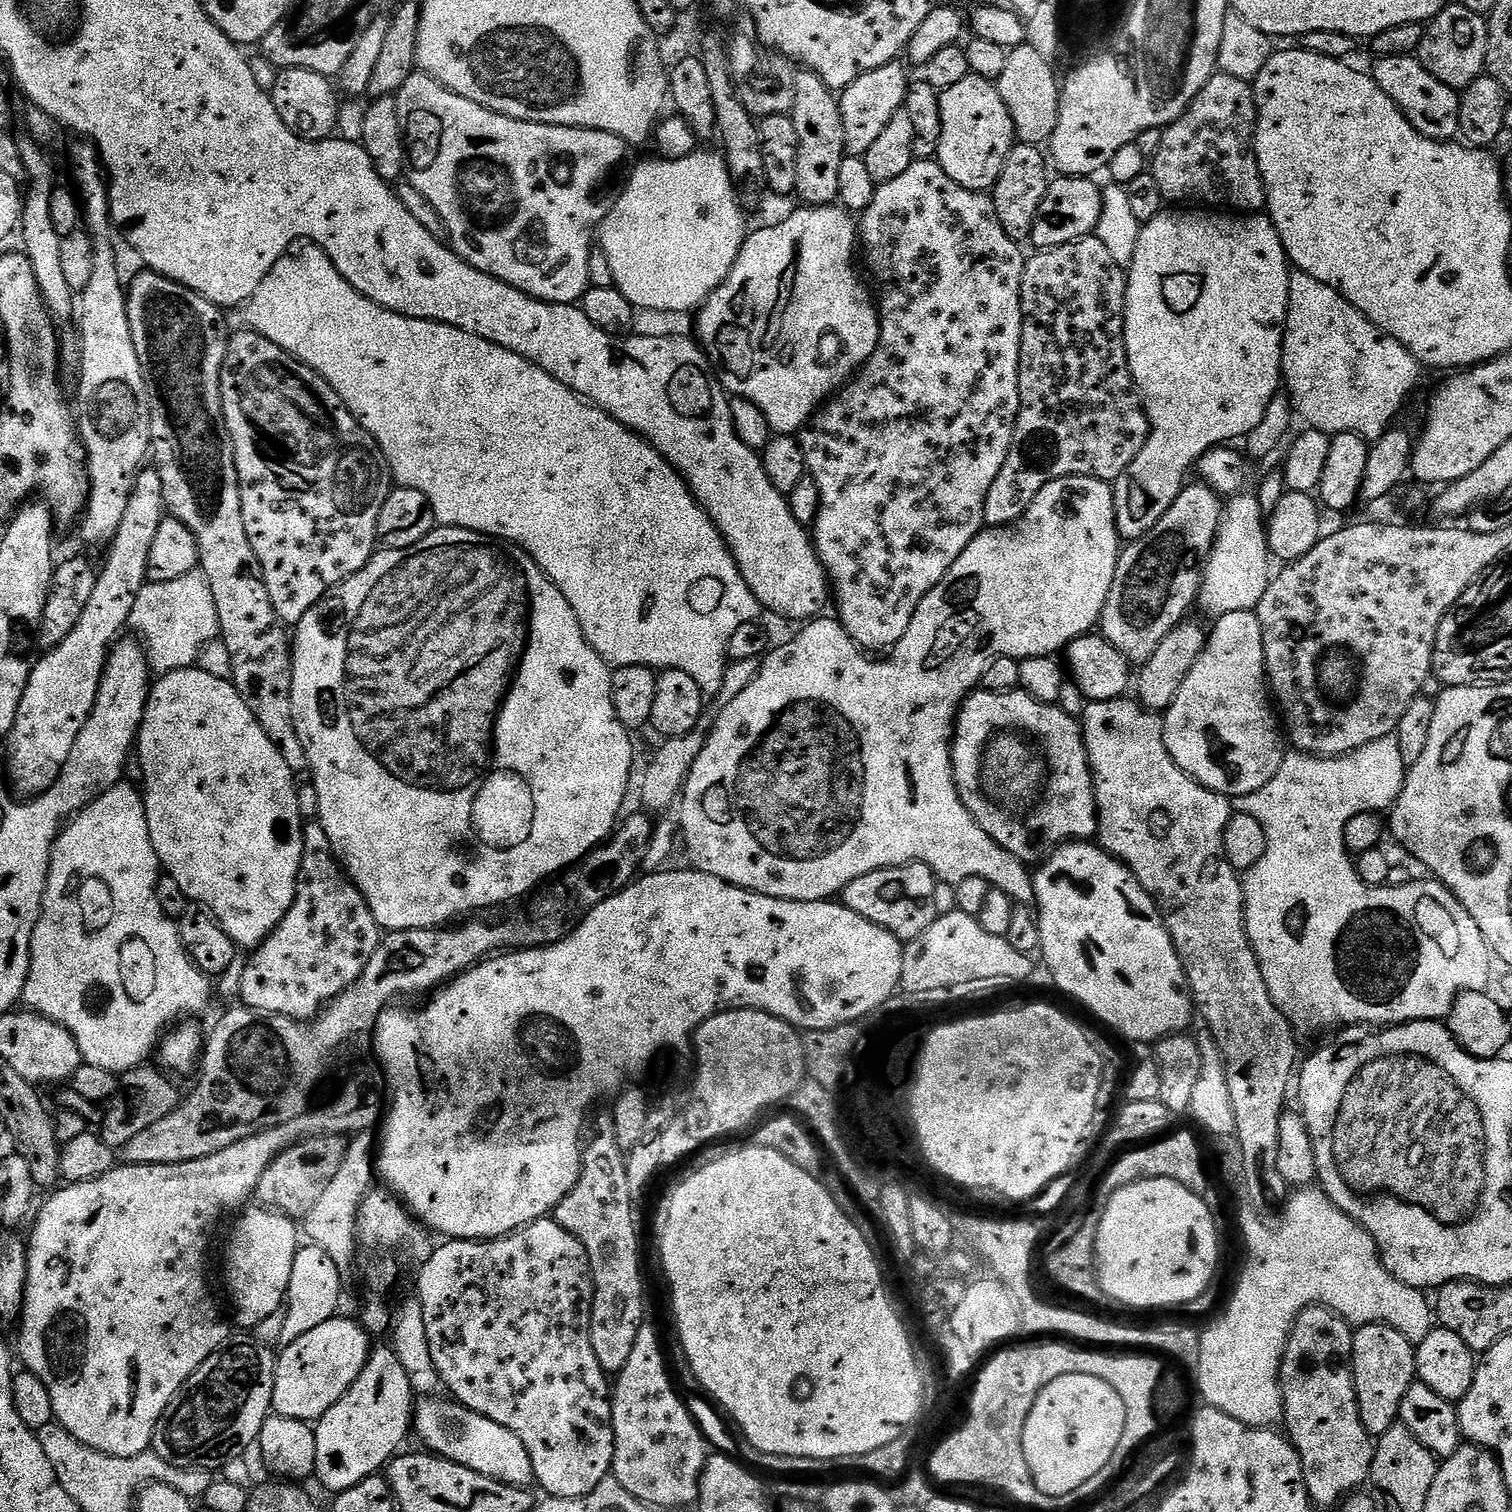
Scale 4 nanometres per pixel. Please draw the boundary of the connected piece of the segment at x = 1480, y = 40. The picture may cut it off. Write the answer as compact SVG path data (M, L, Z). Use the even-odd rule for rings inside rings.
M1459 2L1449 3L1425 27L1420 43L1418 59L1438 82L1463 90L1486 72L1486 50L1488 49L1488 22L1474 10L1466 10Z

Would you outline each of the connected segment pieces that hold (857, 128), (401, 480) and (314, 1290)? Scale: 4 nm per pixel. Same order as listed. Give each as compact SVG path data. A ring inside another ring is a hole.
M897 58L886 66L878 66L878 70L870 70L854 78L854 82L850 82L850 86L839 93L844 150L847 155L864 157L870 146L874 146L876 139L881 136L882 130L886 130L890 118L894 118L894 114L898 114L898 110L904 107L910 83L907 67L909 65L903 59Z
M308 246L305 249L305 252L300 252L297 256L289 254L277 262L274 270L270 270L270 274L262 278L262 286L258 286L256 293L243 305L242 311L231 313L231 327L240 330L247 325L251 331L274 342L296 360L301 360L314 369L336 391L338 398L342 398L350 414L354 414L356 421L371 434L374 442L378 442L388 468L392 471L393 481L402 488L422 490L422 494L430 498L437 525L465 528L471 532L480 532L484 536L499 538L516 545L527 556L534 558L537 566L548 575L548 580L554 582L558 590L562 590L562 598L570 602L570 610L574 610L588 645L613 669L622 666L646 666L657 670L682 670L682 674L690 674L690 678L698 682L705 697L718 695L718 704L721 707L729 705L760 672L762 662L759 657L733 661L724 674L724 662L729 659L728 643L738 626L755 621L758 614L761 615L762 609L750 586L746 586L746 578L742 578L740 567L736 565L736 559L733 558L724 535L704 513L704 508L696 501L696 497L688 489L688 483L676 471L675 466L644 437L637 436L635 432L618 423L613 416L606 415L595 404L588 403L566 386L562 386L562 382L558 382L537 364L531 364L526 358L466 330L386 310L370 298L358 294L358 290L354 290L354 286L350 286L350 282L346 282L346 278L338 274L334 262L330 262L328 255L320 248Z
M306 1244L296 1252L286 1297L286 1318L279 1338L281 1345L293 1344L303 1334L310 1333L315 1327L322 1326L323 1322L337 1315L342 1298L342 1276L343 1271L334 1262L334 1258L321 1247Z

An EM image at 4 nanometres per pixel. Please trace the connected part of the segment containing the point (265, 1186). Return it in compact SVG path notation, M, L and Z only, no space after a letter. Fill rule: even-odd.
M311 1136L288 1148L270 1166L266 1166L266 1174L258 1182L254 1196L265 1208L281 1212L300 1222L314 1210L314 1206L322 1198L326 1186L338 1174L338 1166L342 1166L346 1140L343 1136ZM260 1199L260 1200L259 1200Z

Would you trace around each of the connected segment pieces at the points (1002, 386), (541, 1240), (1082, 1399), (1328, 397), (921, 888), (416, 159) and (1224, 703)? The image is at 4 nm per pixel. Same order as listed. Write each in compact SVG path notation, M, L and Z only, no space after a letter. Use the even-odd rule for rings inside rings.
M920 158L910 166L910 170L906 170L903 174L898 174L898 178L890 178L890 182L879 185L874 194L874 202L870 202L870 206L863 212L858 220L858 240L868 251L868 268L872 271L874 279L880 283L880 296L878 292L878 311L880 313L880 337L878 338L878 346L874 350L874 354L870 359L862 365L856 375L839 389L813 415L812 419L804 425L799 433L800 449L804 455L804 467L807 475L814 478L814 482L818 482L818 490L822 494L822 502L818 510L818 518L815 524L810 529L812 543L816 546L816 553L824 567L824 573L828 576L831 595L834 597L834 608L838 613L840 625L847 630L850 638L855 644L859 644L861 649L869 650L868 648L885 648L891 650L896 647L896 643L902 638L902 634L906 634L906 630L910 630L910 622L914 618L914 610L918 610L918 606L922 602L922 598L926 598L926 594L930 594L930 590L934 590L934 586L938 586L938 582L942 582L942 578L946 574L946 570L950 570L950 566L954 566L954 562L958 562L958 558L962 554L962 550L966 550L966 546L970 546L972 539L981 532L985 527L984 511L986 510L986 494L990 494L990 486L994 486L994 478L998 478L998 470L1002 470L1002 466L1006 462L1006 458L1010 454L1010 442L1014 438L1014 426L1018 418L1018 410L1020 409L1020 395L1018 394L1018 366L1020 365L1020 343L1022 342L1022 278L1024 277L1024 261L1026 259L1021 245L1015 244L1014 241L1006 234L1006 230L1002 230L1002 222L998 222L998 214L994 210L994 202L991 195L982 192L972 192L968 188L958 186L958 182L954 182L946 174L946 170L942 170L942 166L935 159Z
M545 1218L535 1220L525 1228L511 1232L508 1236L500 1236L496 1240L448 1240L434 1252L423 1261L425 1264L420 1268L416 1288L420 1291L418 1299L426 1322L430 1358L440 1376L441 1385L452 1391L451 1399L463 1408L490 1418L490 1422L498 1422L498 1426L506 1426L510 1434L518 1434L522 1446L526 1446L526 1454L530 1454L530 1462L534 1462L535 1483L541 1484L548 1491L545 1493L549 1497L582 1498L590 1494L604 1480L609 1479L616 1443L612 1425L610 1376L602 1370L598 1357L594 1355L594 1342L590 1342L594 1286L586 1246L582 1246L582 1242L578 1242L578 1238L574 1238L574 1234L567 1232L555 1219Z
M1066 1374L1062 1378L1054 1378L1050 1386L1046 1386L1038 1394L1024 1427L1024 1453L1026 1466L1038 1490L1047 1496L1064 1496L1078 1490L1084 1482L1094 1478L1099 1471L1117 1459L1116 1452L1121 1451L1122 1434L1126 1430L1126 1406L1110 1386L1102 1378L1094 1378L1090 1374Z
M1299 270L1288 277L1288 317L1284 323L1284 349L1280 363L1282 384L1296 412L1307 427L1326 433L1330 438L1343 432L1358 434L1363 440L1375 442L1393 427L1400 407L1420 380L1422 366L1394 337L1388 336L1370 322L1340 292L1326 282L1310 278Z
M899 864L893 868L874 870L870 874L862 874L862 878L854 878L850 886L842 893L844 907L854 910L871 924L890 930L902 942L918 938L935 922L938 915L934 902L934 890L938 877L927 864Z
M419 70L413 72L410 78L406 78L406 86L400 88L395 98L400 121L406 129L406 156L410 161L410 182L419 190L422 198L426 198L426 202L430 202L438 210L448 231L447 243L456 256L465 260L471 268L490 274L522 290L535 300L544 300L547 304L576 304L583 301L590 287L588 263L590 254L594 251L594 237L604 219L610 214L612 207L616 205L616 198L626 180L626 170L633 167L631 148L633 145L618 134L599 132L593 128L522 122L491 112L489 108L482 107L478 102L470 102L470 98L462 98L454 94L449 88L444 87L441 81L434 79L433 76L426 76Z
M1255 611L1226 614L1213 624L1216 625L1208 632L1204 653L1198 662L1194 662L1194 670L1186 674L1182 702L1171 704L1163 713L1164 741L1166 750L1170 750L1170 758L1174 758L1177 766L1203 788L1229 798L1243 798L1262 790L1262 786L1278 774L1278 766L1282 766L1286 755L1286 740L1280 737L1282 724L1274 711L1270 688L1266 683L1262 626Z

